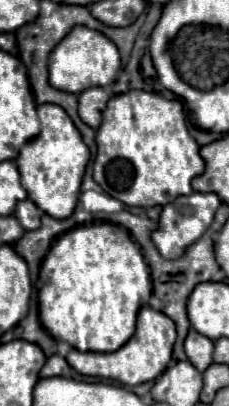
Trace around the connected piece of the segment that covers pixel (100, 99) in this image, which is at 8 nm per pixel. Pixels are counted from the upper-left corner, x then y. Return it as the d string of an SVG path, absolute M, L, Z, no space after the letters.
M93 86L93 88L83 90L79 94L79 116L81 116L81 120L97 130L99 120L101 120L101 112L103 112L107 100L109 100L109 94L101 86Z

